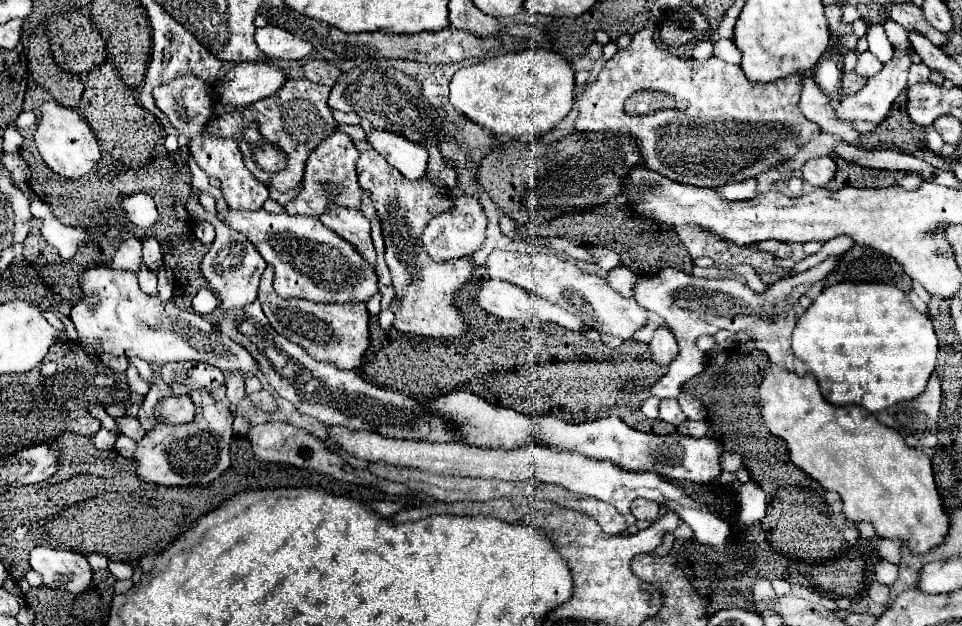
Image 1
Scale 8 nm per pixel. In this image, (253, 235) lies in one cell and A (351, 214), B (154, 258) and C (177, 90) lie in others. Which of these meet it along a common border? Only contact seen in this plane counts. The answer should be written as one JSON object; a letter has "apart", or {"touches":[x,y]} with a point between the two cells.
{"A":{"touches":[346,241]},"B":"apart","C":{"touches":[244,209]}}

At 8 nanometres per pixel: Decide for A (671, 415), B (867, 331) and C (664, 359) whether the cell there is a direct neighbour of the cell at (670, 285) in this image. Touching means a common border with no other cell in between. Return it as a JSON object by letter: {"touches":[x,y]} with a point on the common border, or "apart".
{"A":{"touches":[668,397]},"B":{"touches":[791,346]},"C":{"touches":[676,344]}}

